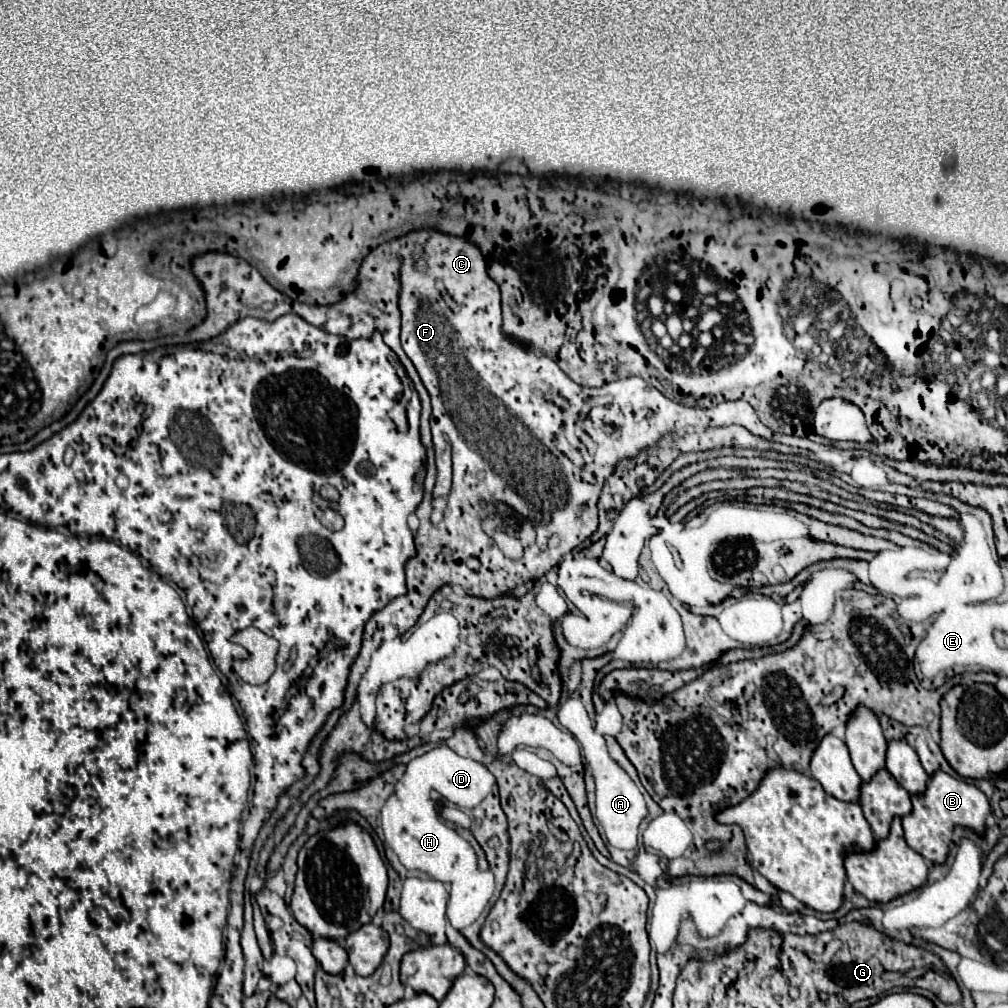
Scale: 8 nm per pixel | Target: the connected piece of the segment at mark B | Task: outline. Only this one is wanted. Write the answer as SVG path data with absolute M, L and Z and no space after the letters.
M943 771L933 773L933 777L929 777L925 793L911 795L911 803L913 803L913 811L903 817L905 841L909 843L911 849L915 849L919 855L929 859L931 863L943 863L947 859L951 833L957 825L983 833L985 817L989 815L989 801L979 787L961 779L955 779Z

